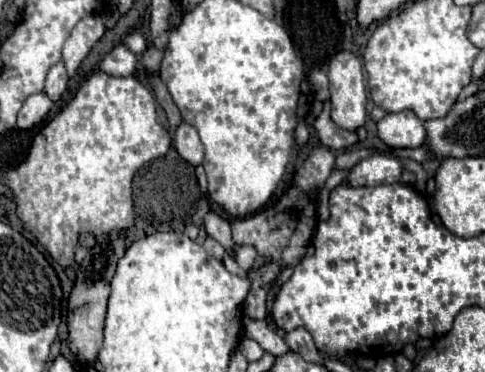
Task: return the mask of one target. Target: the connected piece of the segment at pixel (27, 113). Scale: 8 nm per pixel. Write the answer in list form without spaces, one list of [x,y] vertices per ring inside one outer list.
[[[43,92],[29,96],[17,114],[17,128],[29,130],[29,128],[37,126],[47,116],[47,112],[53,108],[53,104],[55,102],[49,100],[49,96]]]

